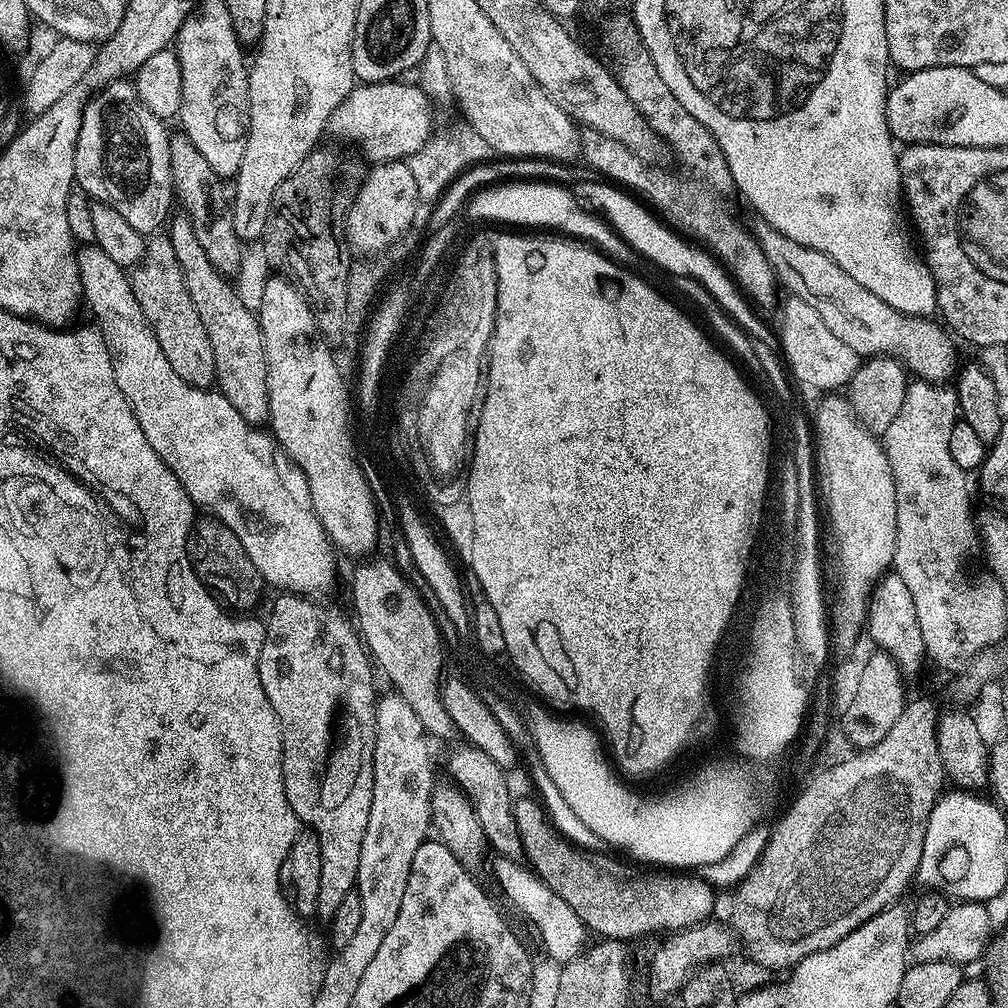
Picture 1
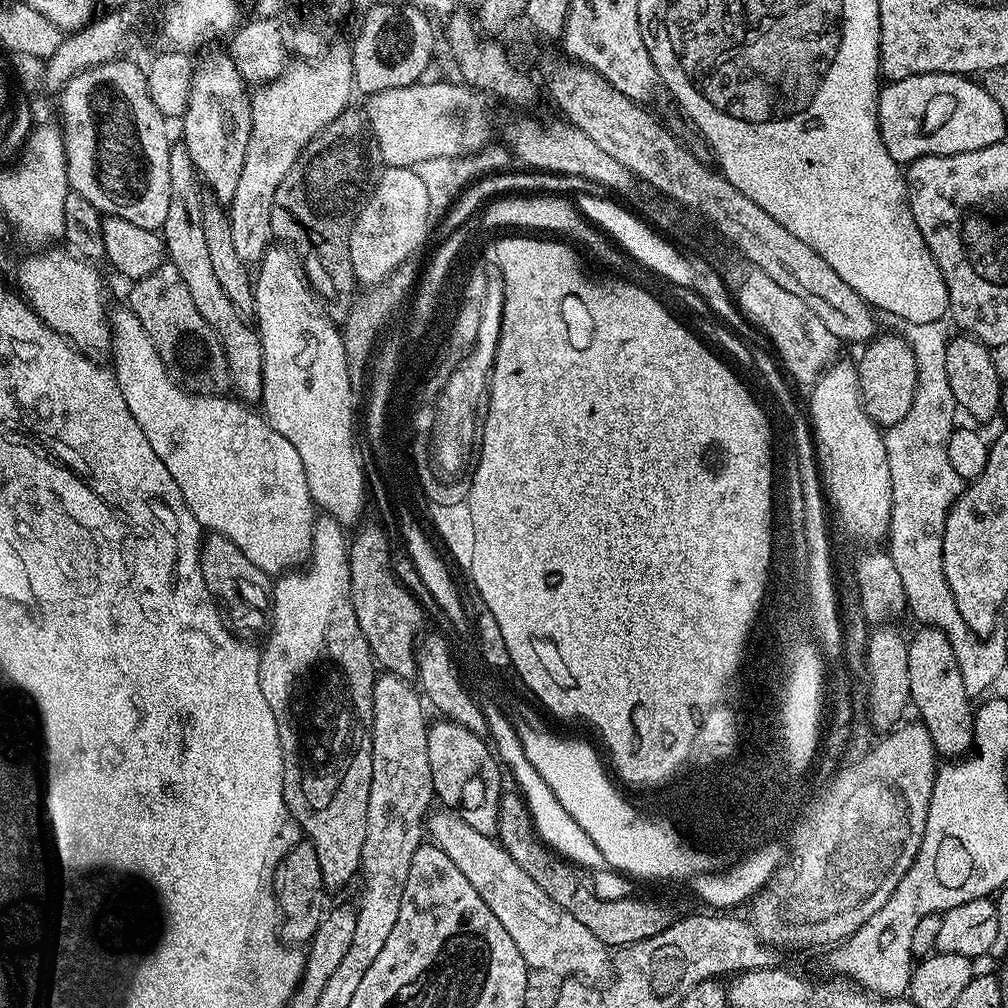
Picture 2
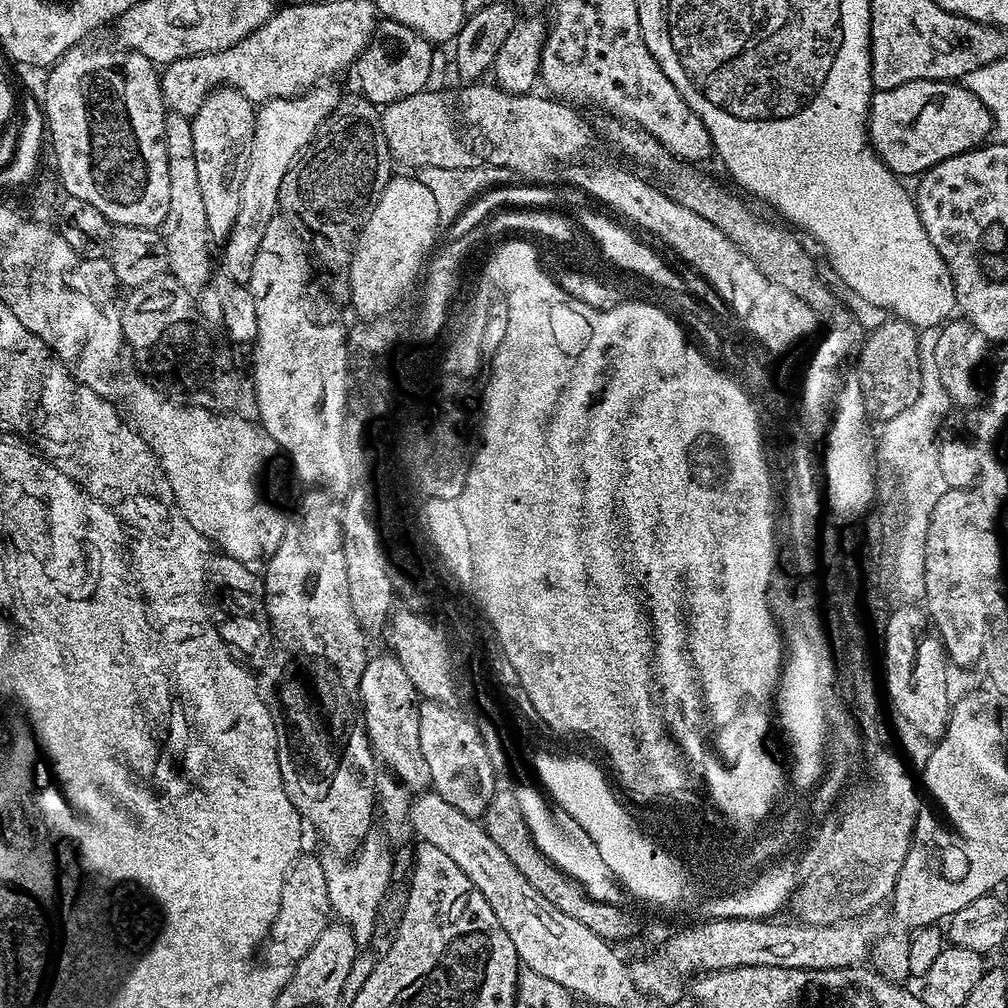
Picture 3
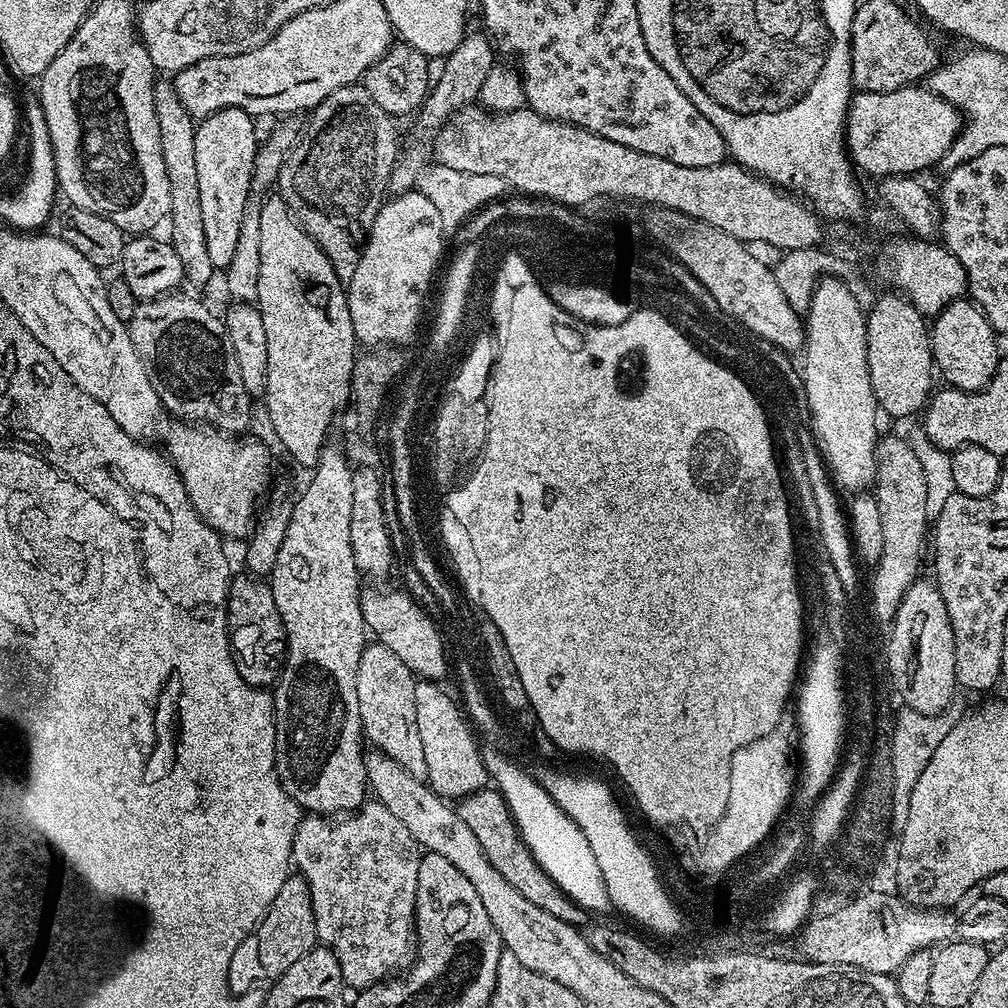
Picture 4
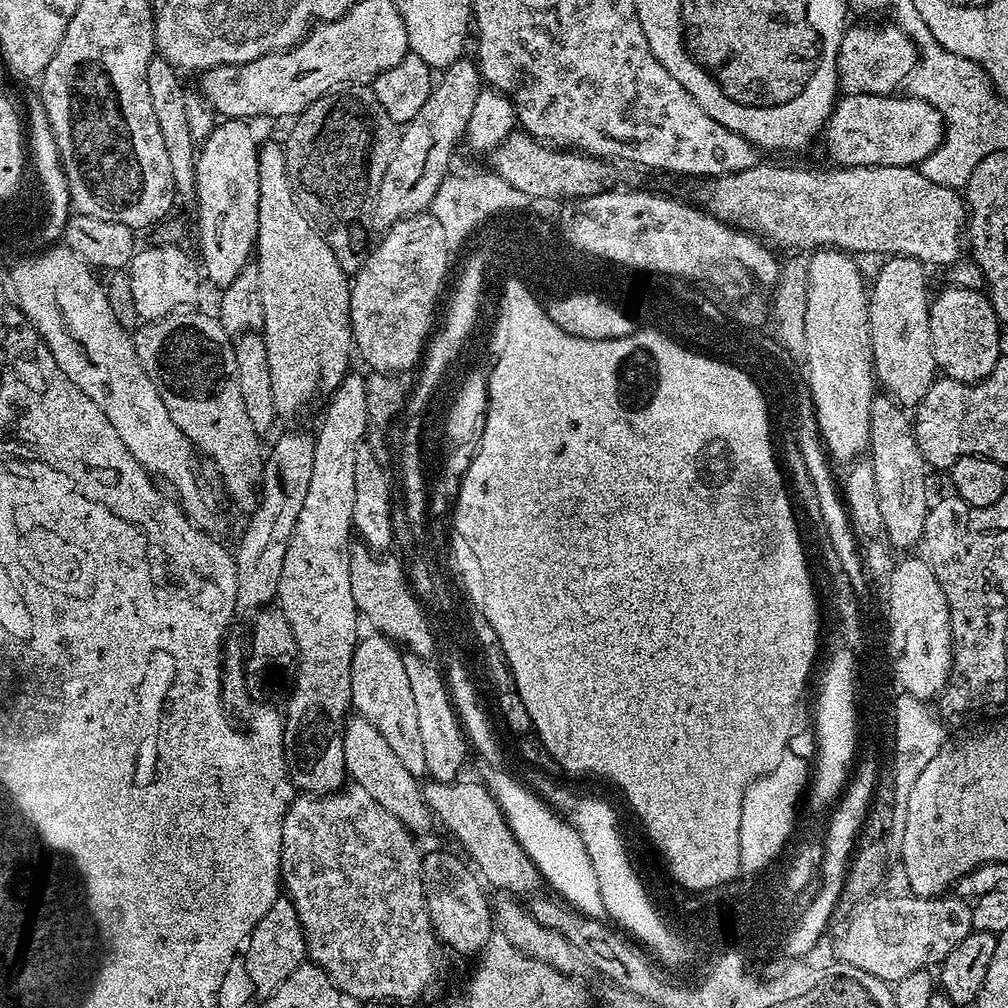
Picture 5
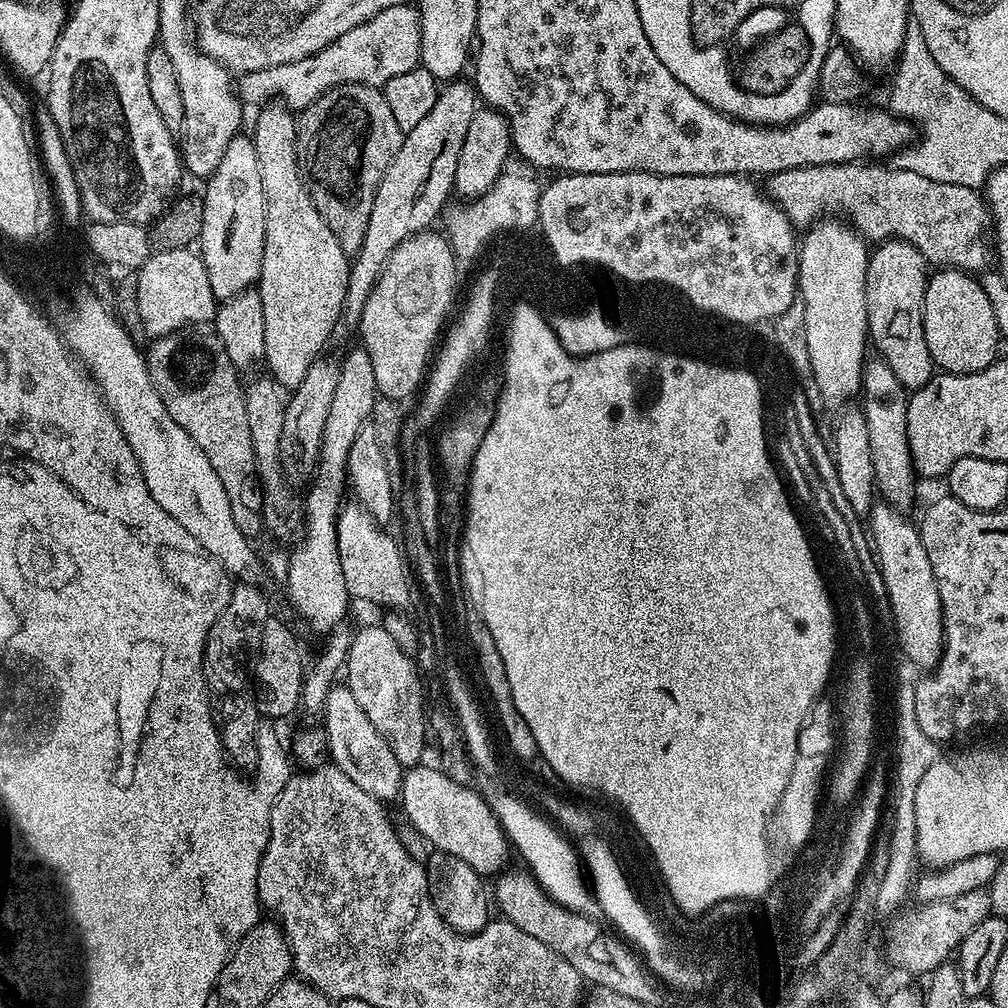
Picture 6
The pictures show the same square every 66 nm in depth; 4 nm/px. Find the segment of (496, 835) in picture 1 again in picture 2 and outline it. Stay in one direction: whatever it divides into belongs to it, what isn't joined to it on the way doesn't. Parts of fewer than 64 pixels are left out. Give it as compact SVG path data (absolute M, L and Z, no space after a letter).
M440 718L438 722L433 721L427 732L427 750L431 768L431 778L434 782L435 792L438 800L442 800L449 809L458 812L468 826L477 830L480 834L495 837L498 824L498 810L500 809L500 772L502 766L495 756L489 743L481 736L466 730L460 724Z

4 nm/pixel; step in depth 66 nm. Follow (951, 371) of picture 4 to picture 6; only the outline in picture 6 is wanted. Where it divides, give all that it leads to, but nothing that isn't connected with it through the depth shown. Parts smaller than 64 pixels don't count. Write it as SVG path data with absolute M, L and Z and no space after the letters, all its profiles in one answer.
M941 267L933 271L924 285L922 322L926 346L937 369L974 374L986 370L998 359L996 343L1001 342L1002 335L993 307L975 275L961 272L959 268Z

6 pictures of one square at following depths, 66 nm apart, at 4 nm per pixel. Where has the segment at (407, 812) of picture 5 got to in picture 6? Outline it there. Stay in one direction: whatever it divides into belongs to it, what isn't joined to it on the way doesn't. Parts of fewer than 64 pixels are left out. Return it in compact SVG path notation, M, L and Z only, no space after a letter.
M333 686L325 698L322 713L322 731L328 740L328 756L335 767L340 768L354 782L354 786L362 786L366 794L381 802L395 801L400 794L404 781L405 769L394 758L394 750L382 738L378 730L374 730L374 722L366 718L362 706L354 698L347 686Z

